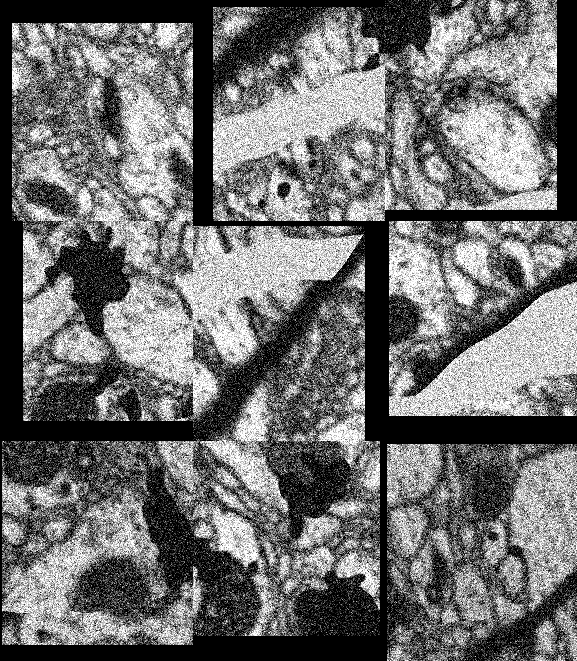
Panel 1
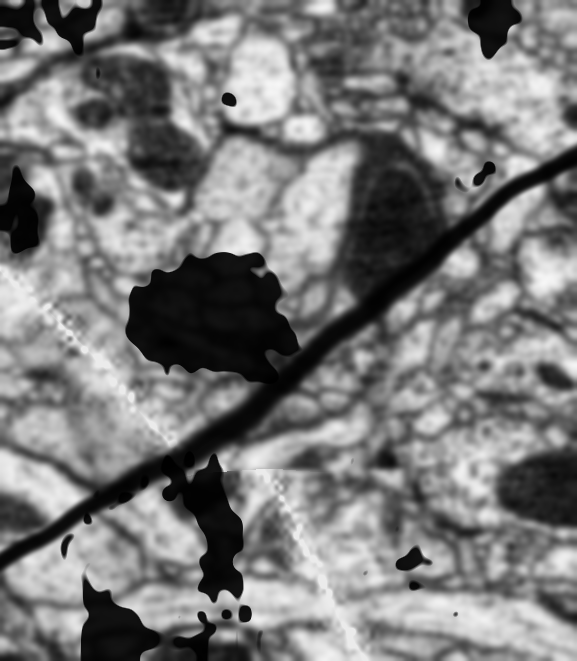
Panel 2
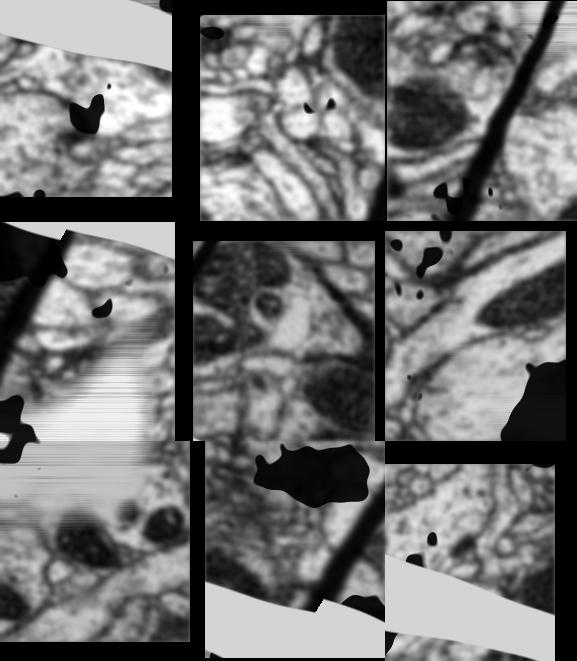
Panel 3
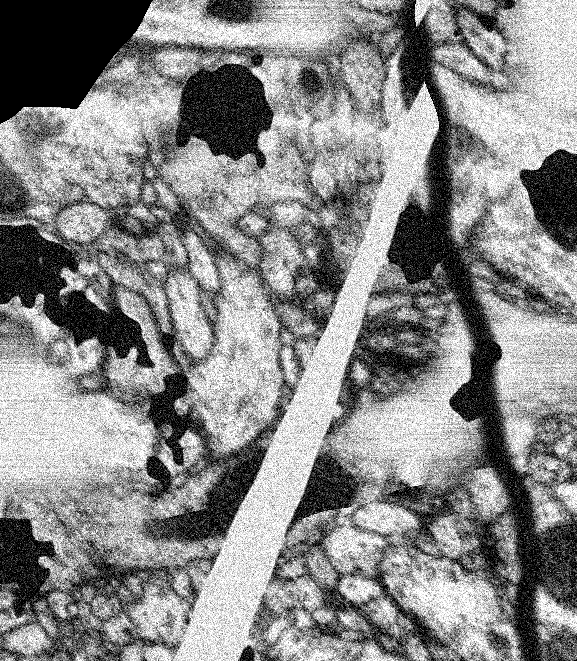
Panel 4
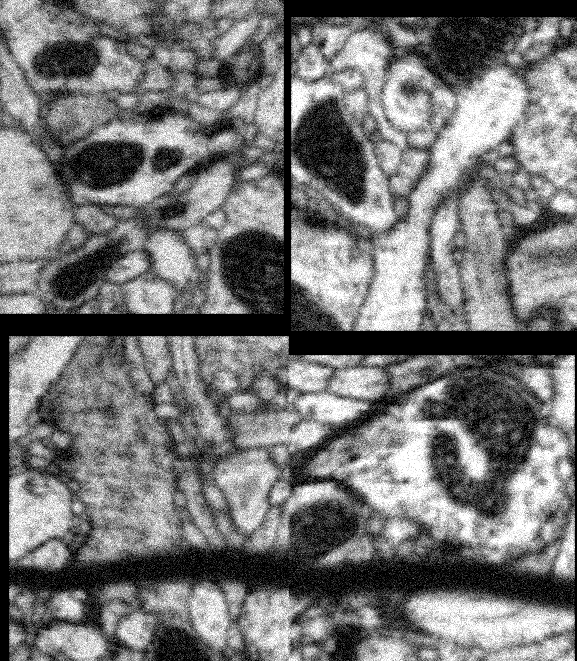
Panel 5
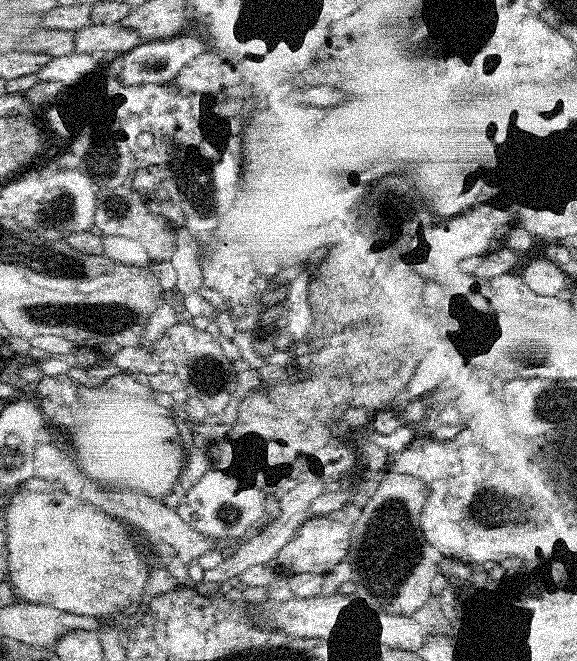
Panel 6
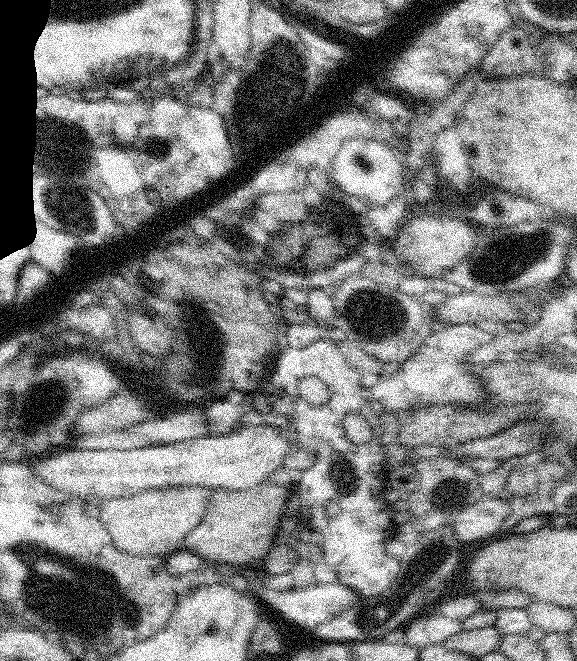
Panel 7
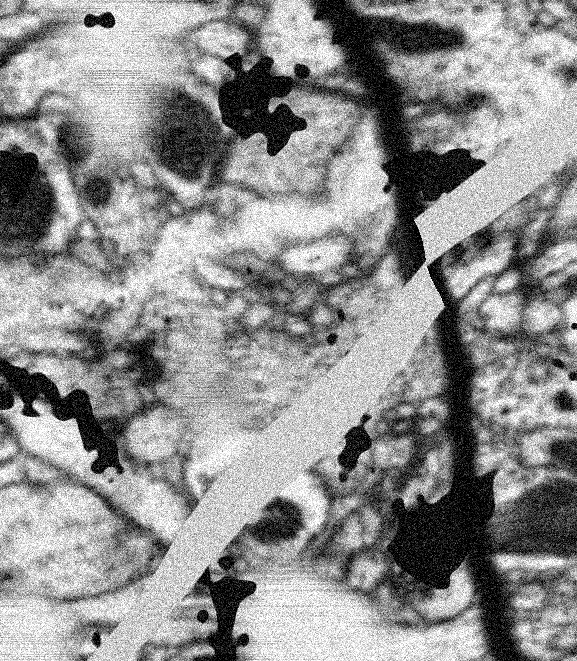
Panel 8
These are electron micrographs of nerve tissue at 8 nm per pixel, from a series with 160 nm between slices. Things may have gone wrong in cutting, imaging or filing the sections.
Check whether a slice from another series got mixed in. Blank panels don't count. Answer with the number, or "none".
1

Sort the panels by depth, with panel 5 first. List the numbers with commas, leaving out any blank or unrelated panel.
5, 4, 3, 2, 8, 6, 7

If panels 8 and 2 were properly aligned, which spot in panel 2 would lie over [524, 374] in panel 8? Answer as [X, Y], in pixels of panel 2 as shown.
[497, 334]

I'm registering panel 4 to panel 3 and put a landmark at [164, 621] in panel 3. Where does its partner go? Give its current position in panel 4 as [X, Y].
[450, 50]

